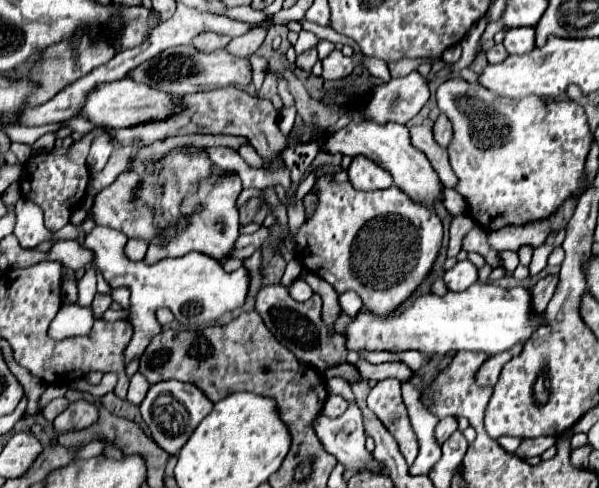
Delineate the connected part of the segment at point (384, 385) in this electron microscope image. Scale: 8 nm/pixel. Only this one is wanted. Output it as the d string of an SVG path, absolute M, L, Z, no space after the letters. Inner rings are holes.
M396 378L380 380L368 396L368 408L380 418L380 422L396 438L406 462L414 464L418 454L418 440L408 422L408 412L402 402L400 386L402 384Z

